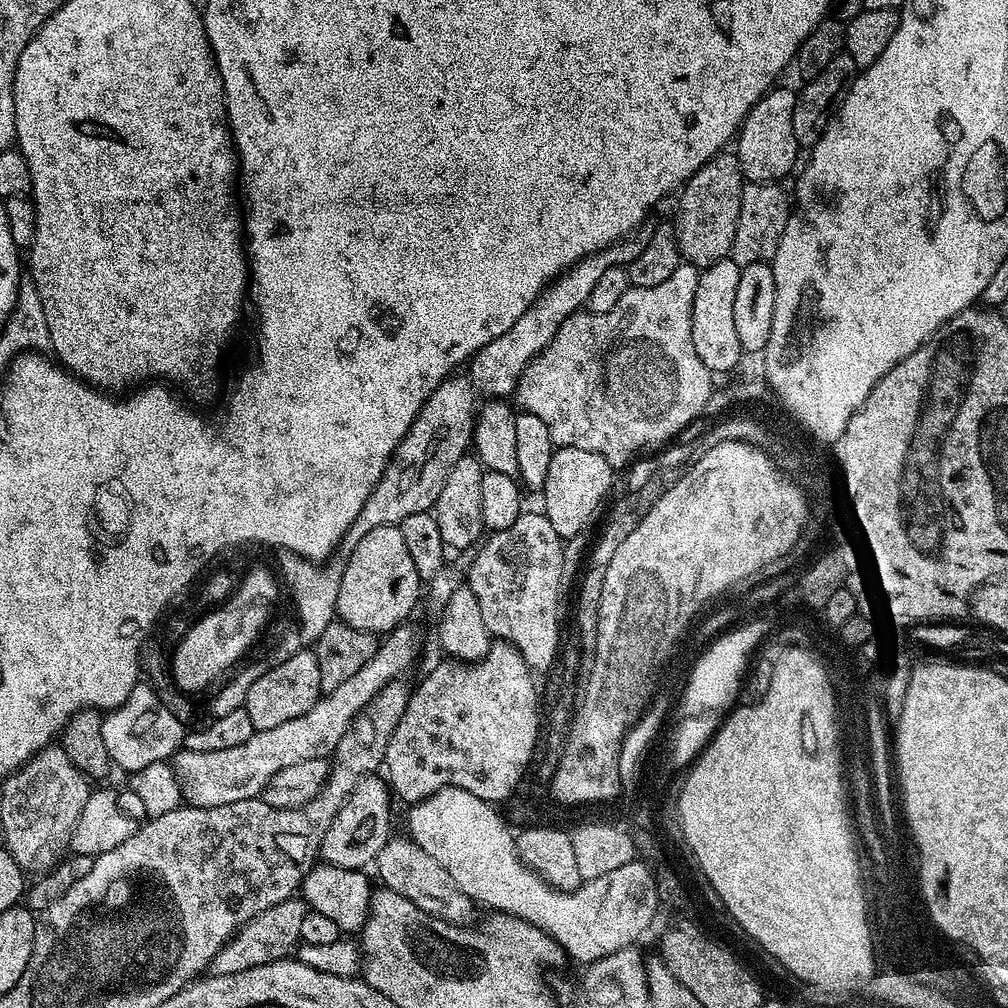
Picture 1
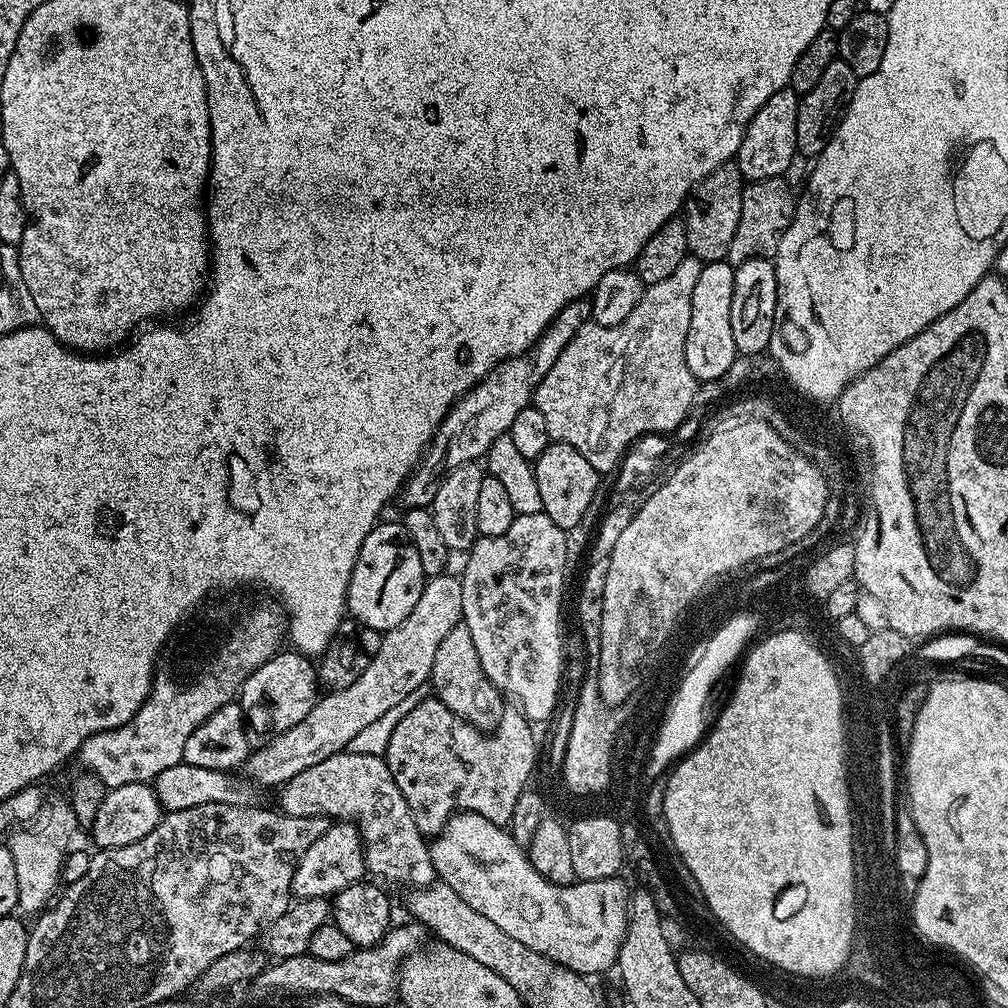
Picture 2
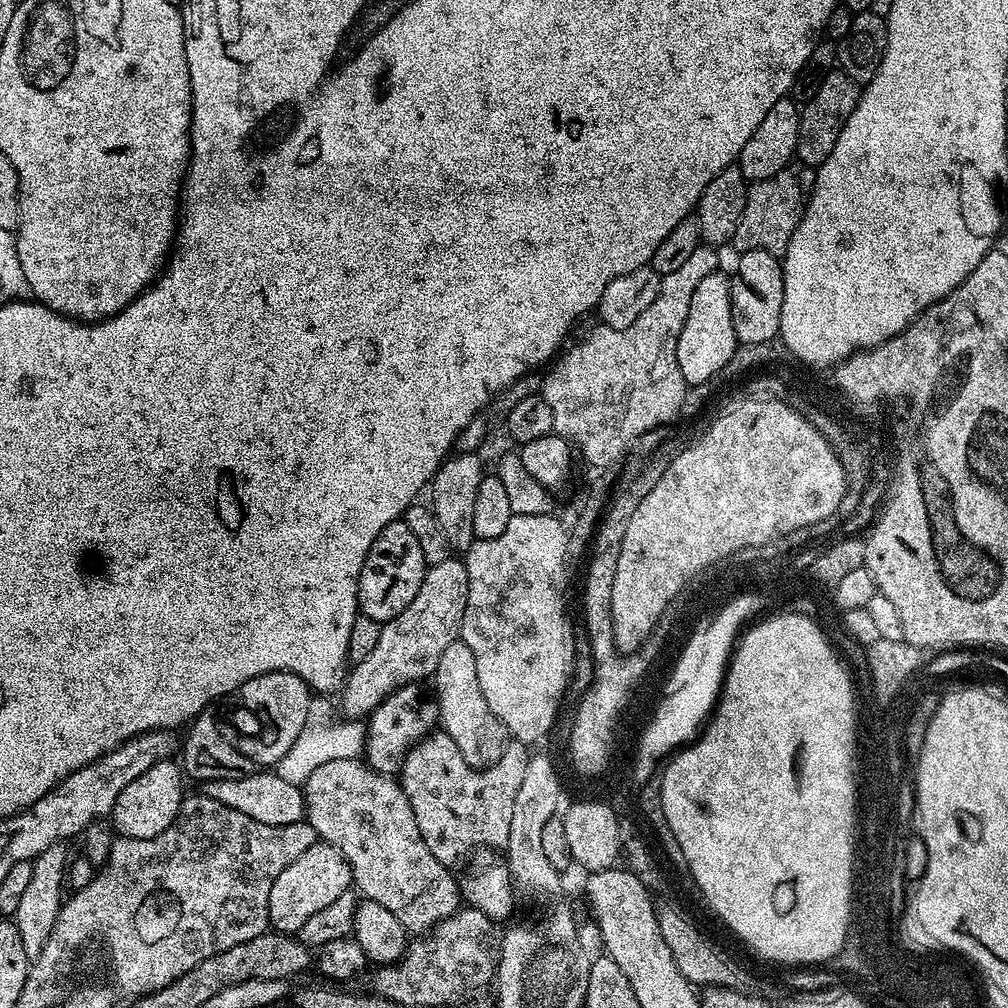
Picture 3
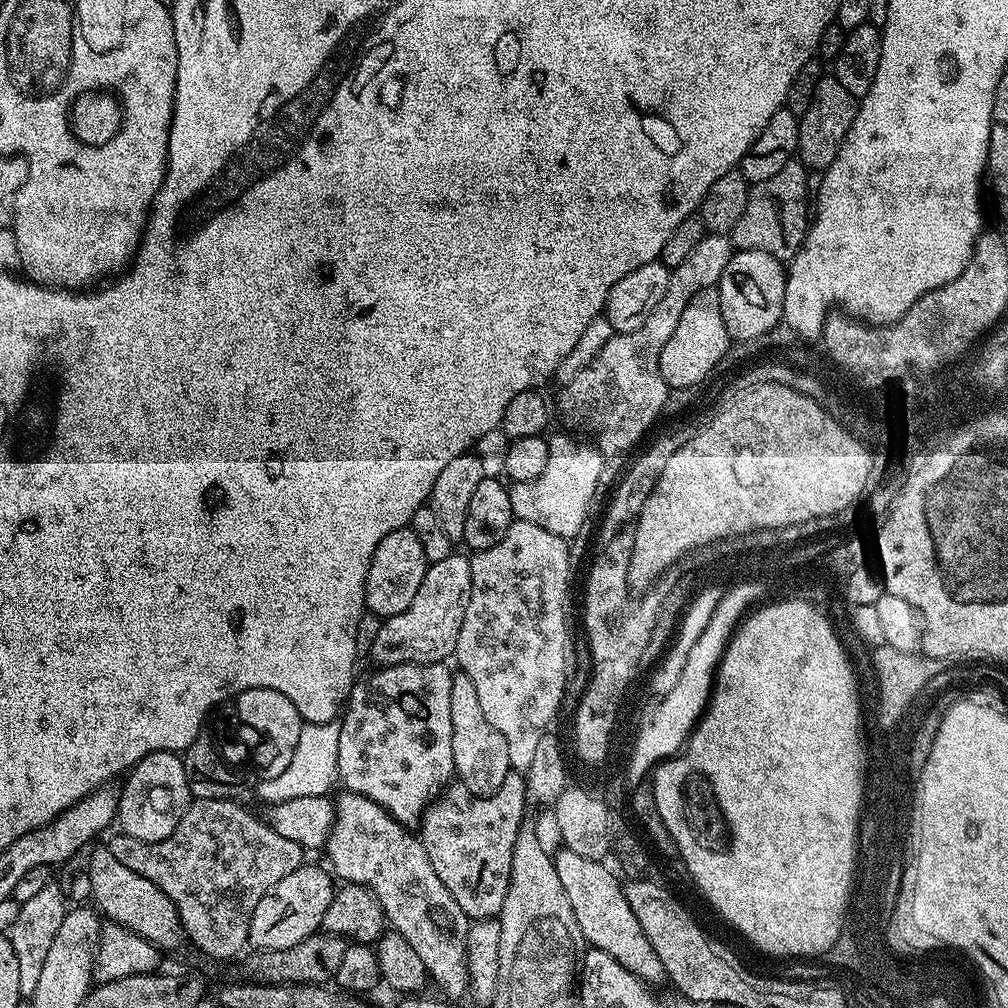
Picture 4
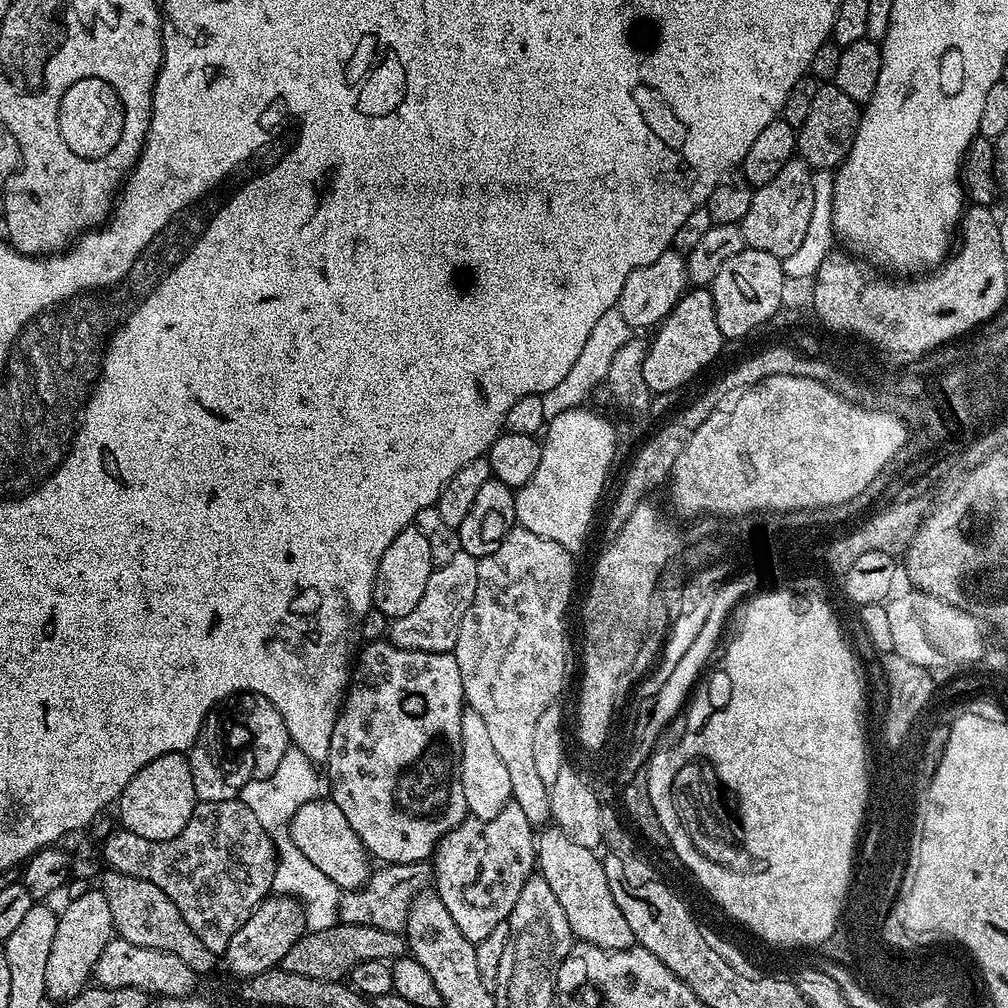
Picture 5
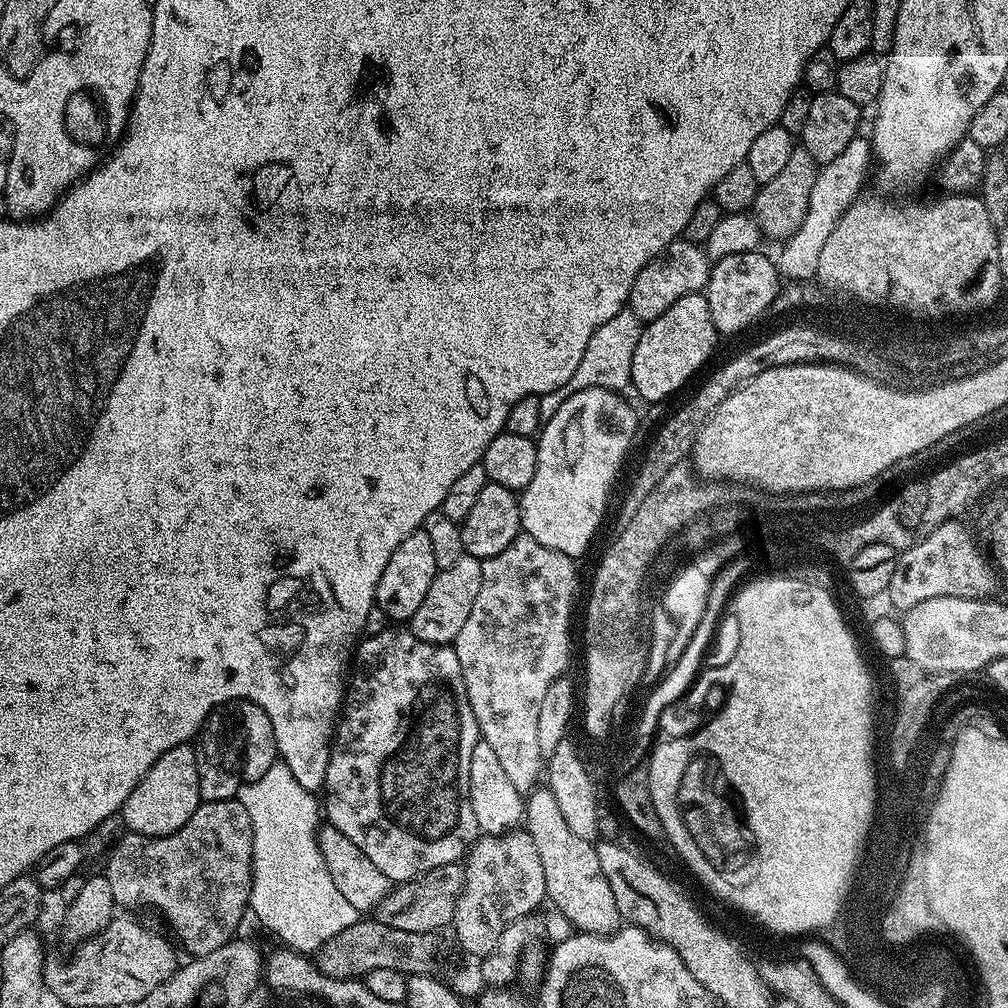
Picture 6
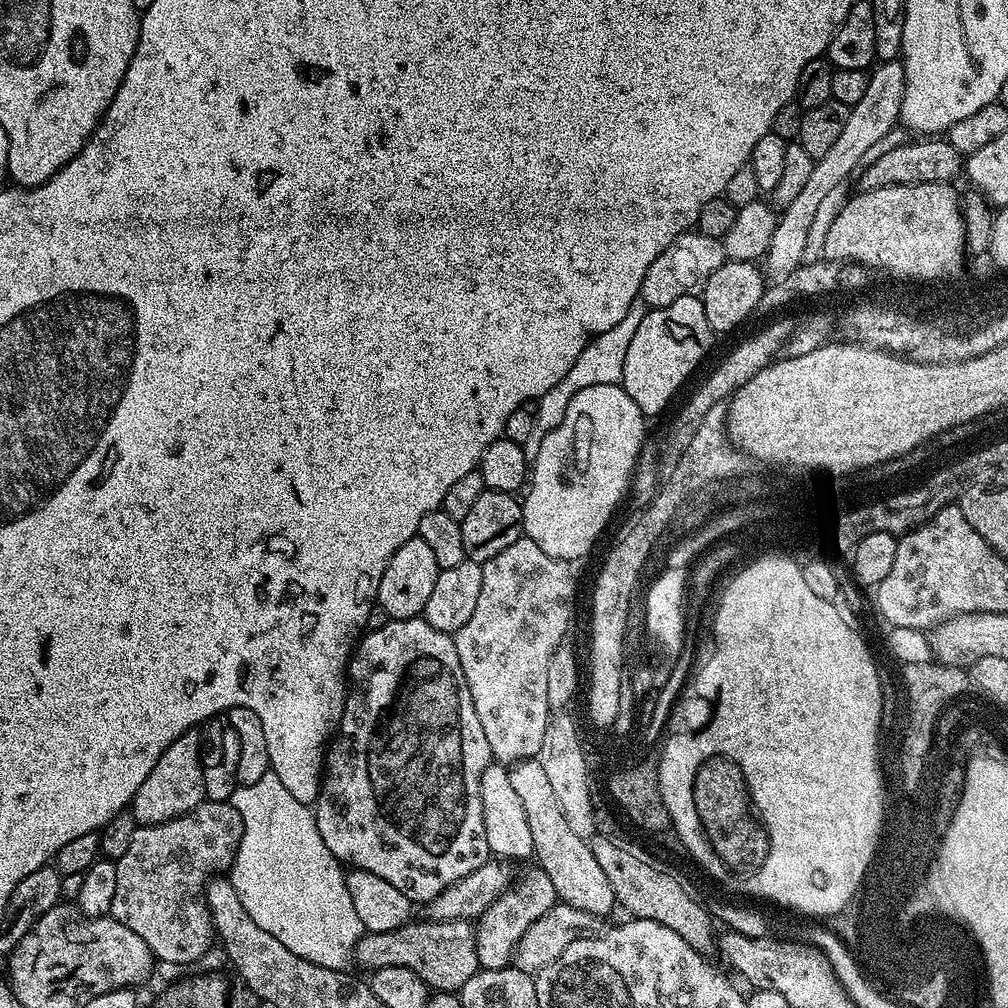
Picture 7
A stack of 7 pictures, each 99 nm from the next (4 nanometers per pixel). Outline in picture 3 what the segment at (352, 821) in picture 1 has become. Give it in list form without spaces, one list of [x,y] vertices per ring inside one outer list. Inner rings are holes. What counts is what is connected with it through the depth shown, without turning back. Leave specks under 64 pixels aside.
[[[317,842],[306,850],[306,854],[298,854],[294,862],[278,878],[274,878],[274,886],[270,886],[270,902],[268,903],[268,923],[281,934],[299,933],[303,923],[312,915],[318,914],[338,894],[349,891],[353,887],[352,871],[333,844]]]

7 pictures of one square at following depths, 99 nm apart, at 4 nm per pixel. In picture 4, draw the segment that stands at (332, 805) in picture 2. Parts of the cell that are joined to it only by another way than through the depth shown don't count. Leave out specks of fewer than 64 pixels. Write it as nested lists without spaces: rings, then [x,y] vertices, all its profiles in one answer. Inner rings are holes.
[[[341,791],[340,797],[335,797],[334,807],[336,817],[332,823],[332,829],[328,835],[326,853],[327,863],[331,871],[335,873],[345,884],[360,884],[368,888],[378,898],[378,902],[384,911],[385,921],[414,946],[418,958],[422,958],[425,973],[434,984],[441,988],[443,995],[448,998],[460,996],[469,991],[468,979],[468,915],[454,902],[454,894],[446,890],[442,878],[434,874],[434,866],[430,866],[430,858],[426,858],[426,850],[422,846],[419,835],[412,836],[405,825],[400,824],[378,802],[366,798],[357,792]]]

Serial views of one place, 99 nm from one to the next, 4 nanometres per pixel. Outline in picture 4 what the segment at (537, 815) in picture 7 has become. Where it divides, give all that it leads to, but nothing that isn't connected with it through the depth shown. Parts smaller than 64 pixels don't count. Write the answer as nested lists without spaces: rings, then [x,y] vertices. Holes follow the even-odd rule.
[[[561,847],[555,853],[558,879],[562,882],[562,890],[566,890],[566,898],[570,898],[570,910],[574,910],[574,918],[578,918],[578,926],[582,930],[585,941],[595,951],[610,954],[614,962],[626,966],[630,974],[644,981],[649,986],[656,986],[659,980],[665,979],[662,961],[654,954],[654,946],[650,946],[650,938],[642,934],[642,926],[638,926],[638,918],[634,918],[634,910],[630,910],[630,902],[626,902],[626,894],[621,877],[607,868],[607,863],[582,858],[574,851]]]

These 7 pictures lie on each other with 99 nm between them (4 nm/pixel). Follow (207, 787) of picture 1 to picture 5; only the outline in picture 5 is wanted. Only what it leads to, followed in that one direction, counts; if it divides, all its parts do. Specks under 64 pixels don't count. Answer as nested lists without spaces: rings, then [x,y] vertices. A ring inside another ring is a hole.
[[[460,551],[458,554],[454,554],[454,559],[451,562],[446,562],[446,566],[433,567],[430,582],[426,582],[426,591],[423,592],[418,606],[414,606],[414,610],[410,610],[410,614],[391,621],[386,633],[387,639],[391,643],[397,644],[399,648],[406,650],[452,652],[458,642],[458,630],[462,626],[462,614],[466,614],[466,610],[470,610],[470,602],[474,602],[474,590],[478,586],[476,561],[477,557]]]

